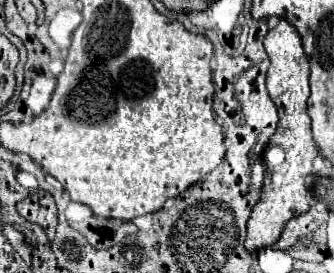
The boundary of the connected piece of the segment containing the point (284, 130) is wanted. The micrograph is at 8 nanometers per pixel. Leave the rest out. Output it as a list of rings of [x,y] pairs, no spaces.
[[[280,20],[274,30],[270,30],[264,38],[264,48],[270,58],[270,68],[266,74],[266,88],[272,98],[272,102],[278,108],[280,120],[274,136],[270,138],[266,152],[264,152],[264,186],[262,186],[262,198],[252,210],[252,216],[248,220],[248,236],[246,236],[246,250],[250,254],[258,252],[260,248],[274,246],[288,224],[288,220],[308,212],[308,190],[304,186],[304,178],[312,170],[312,160],[318,156],[312,130],[310,130],[310,116],[306,112],[306,100],[310,94],[308,76],[310,76],[310,64],[302,50],[300,36],[296,30],[286,22]]]

